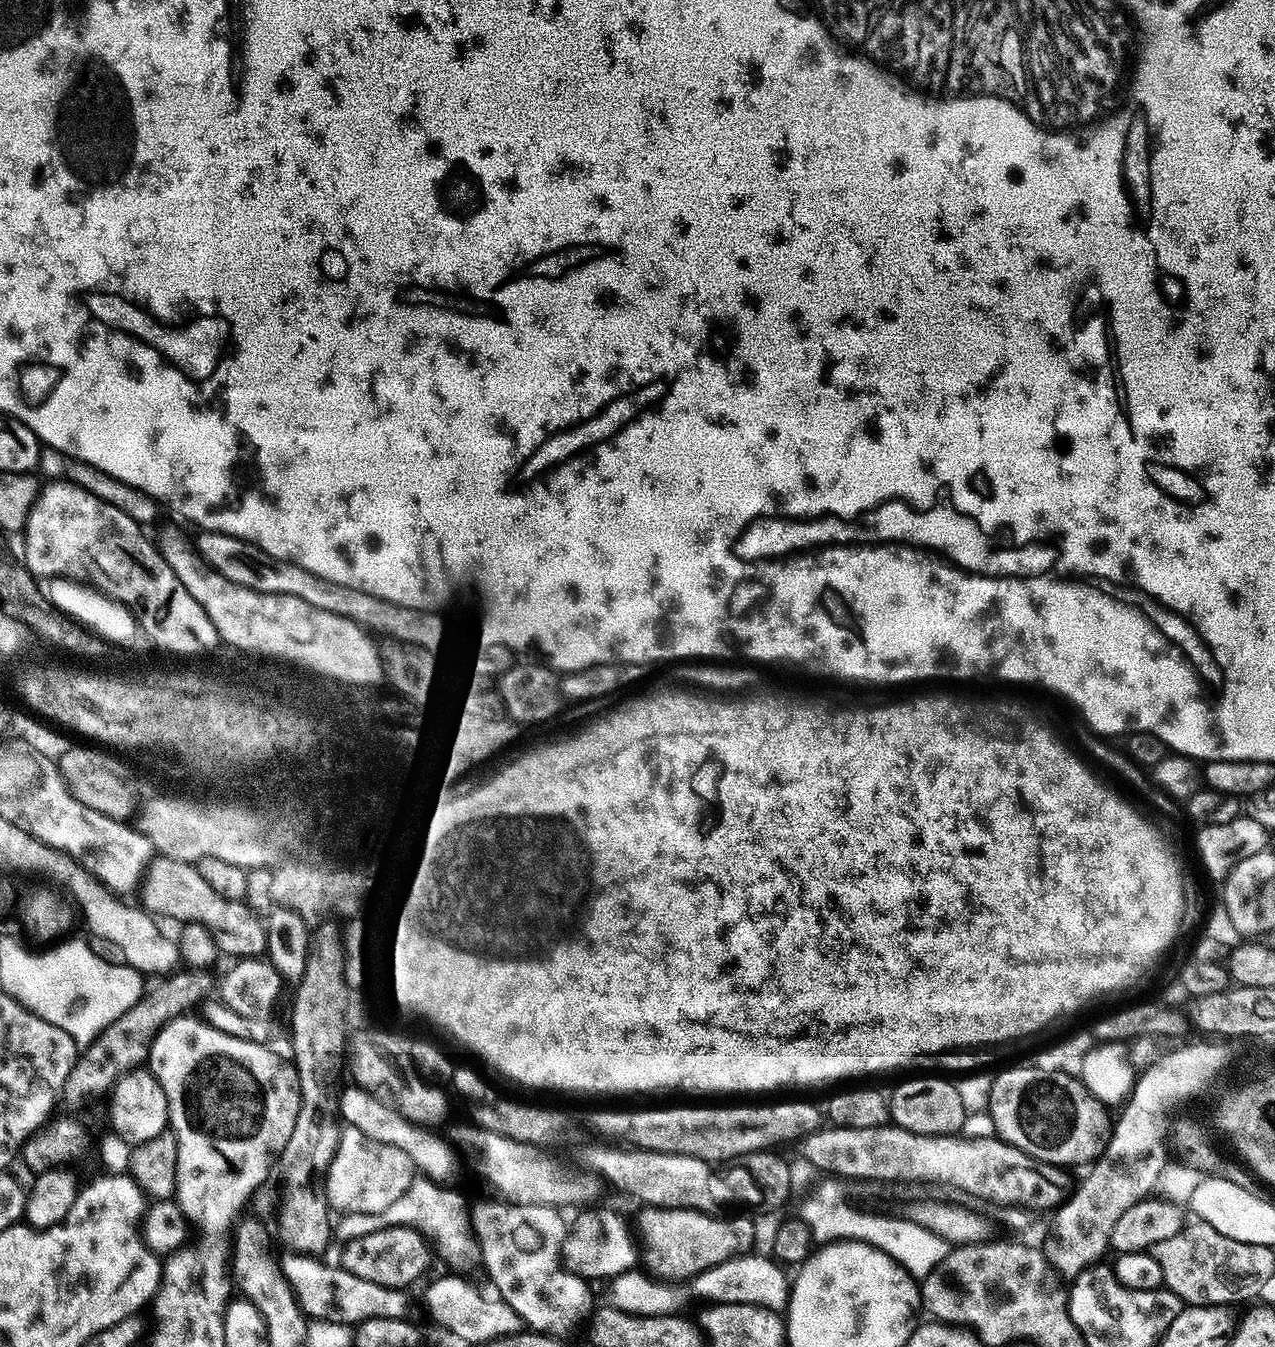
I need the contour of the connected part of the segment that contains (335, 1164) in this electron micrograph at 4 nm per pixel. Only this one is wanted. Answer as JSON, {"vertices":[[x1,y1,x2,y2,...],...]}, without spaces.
{"vertices":[[348,1126,341,1127,340,1139,344,1144,338,1142,338,1150,340,1156,334,1154,334,1158,328,1162,327,1173,332,1177,332,1184,323,1181,323,1191,332,1188,332,1197,328,1199,329,1205,333,1209,336,1208,340,1212,352,1212,353,1217,358,1216,376,1216,382,1210,386,1210,384,1204,390,1206,397,1200,402,1198,402,1194,406,1194,406,1190,410,1190,413,1180,416,1179,418,1173,414,1162,410,1162,410,1158,398,1149,398,1146,386,1146,386,1142,374,1142,374,1138,366,1138,363,1127,356,1126,356,1128,348,1128]]}

